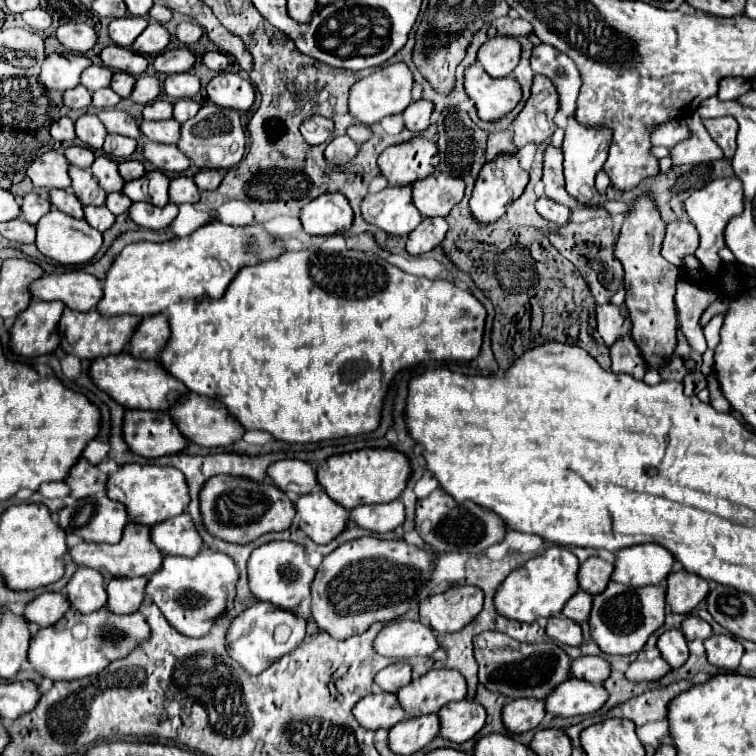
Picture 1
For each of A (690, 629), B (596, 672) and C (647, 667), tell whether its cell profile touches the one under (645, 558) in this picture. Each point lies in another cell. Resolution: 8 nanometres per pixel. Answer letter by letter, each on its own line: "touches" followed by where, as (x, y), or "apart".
A: apart
B: apart
C: apart

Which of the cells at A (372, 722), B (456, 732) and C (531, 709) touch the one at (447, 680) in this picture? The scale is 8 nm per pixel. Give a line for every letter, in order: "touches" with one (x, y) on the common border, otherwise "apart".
A: touches (400, 705)
B: touches (450, 701)
C: apart

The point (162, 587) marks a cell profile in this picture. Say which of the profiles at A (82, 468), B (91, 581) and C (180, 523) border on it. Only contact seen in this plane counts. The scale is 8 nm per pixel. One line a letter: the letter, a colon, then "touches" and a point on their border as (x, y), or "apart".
A: apart
B: apart
C: touches (181, 556)

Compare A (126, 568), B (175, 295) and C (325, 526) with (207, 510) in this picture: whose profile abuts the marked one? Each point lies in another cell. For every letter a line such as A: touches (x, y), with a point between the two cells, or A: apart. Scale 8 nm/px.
A: apart
B: apart
C: touches (293, 506)

